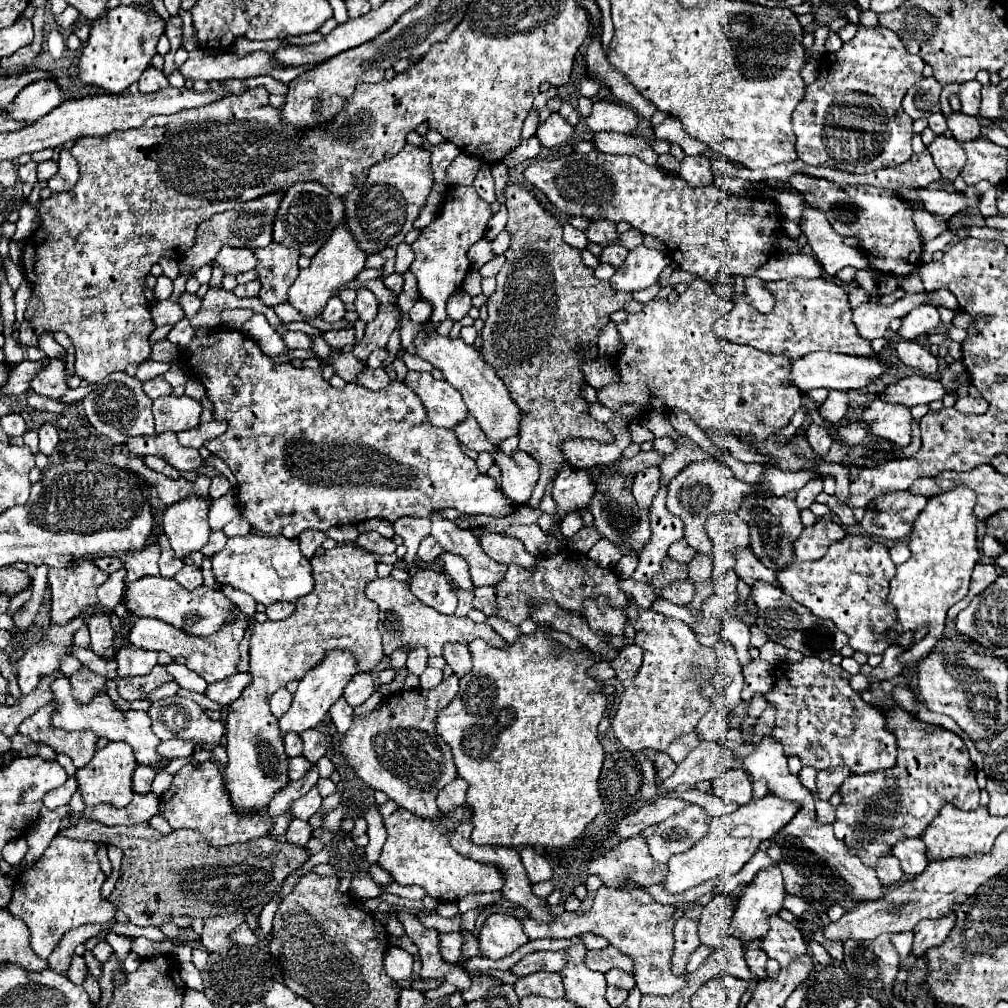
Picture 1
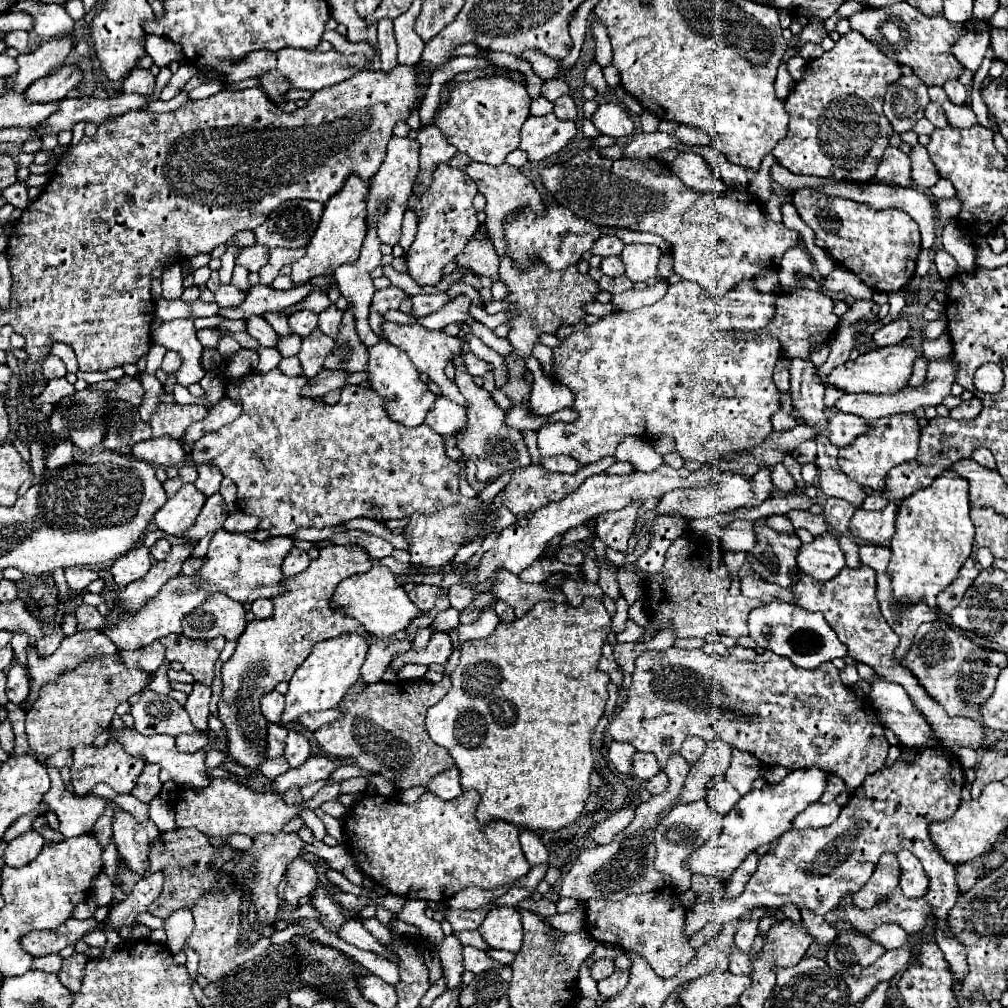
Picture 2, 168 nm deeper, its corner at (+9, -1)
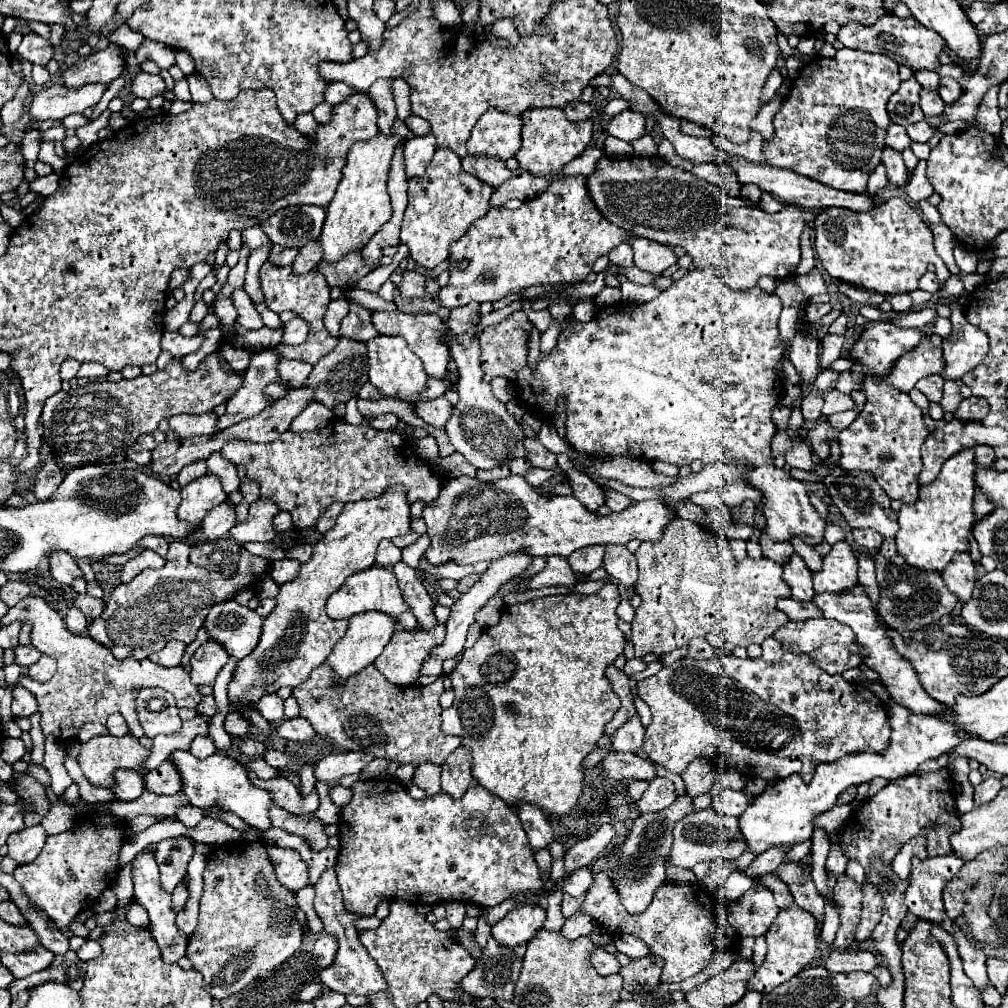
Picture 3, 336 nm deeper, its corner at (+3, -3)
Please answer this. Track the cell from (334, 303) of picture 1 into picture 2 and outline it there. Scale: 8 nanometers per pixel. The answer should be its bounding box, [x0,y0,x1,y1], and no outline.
[289,310,317,338]

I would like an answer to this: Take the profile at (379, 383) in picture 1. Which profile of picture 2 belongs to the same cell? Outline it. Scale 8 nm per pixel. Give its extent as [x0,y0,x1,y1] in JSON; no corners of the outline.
[301,370,347,398]

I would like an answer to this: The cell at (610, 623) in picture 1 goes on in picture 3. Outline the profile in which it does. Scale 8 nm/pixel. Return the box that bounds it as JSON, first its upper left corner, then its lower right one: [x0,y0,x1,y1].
[527,556,577,590]

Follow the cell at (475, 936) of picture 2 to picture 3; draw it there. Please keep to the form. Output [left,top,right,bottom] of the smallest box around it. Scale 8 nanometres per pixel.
[461,938,521,1000]

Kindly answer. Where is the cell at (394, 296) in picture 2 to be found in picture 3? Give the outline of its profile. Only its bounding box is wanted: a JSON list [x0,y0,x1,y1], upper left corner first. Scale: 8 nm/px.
[397,270,427,300]

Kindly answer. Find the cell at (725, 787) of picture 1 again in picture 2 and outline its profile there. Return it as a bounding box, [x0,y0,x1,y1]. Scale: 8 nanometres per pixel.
[707,780,741,816]

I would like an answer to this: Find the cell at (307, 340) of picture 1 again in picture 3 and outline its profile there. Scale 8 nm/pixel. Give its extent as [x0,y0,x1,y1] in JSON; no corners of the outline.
[231,288,263,330]

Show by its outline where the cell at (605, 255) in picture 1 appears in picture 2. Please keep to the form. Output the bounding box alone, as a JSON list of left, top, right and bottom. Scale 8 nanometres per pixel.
[601,256,623,276]

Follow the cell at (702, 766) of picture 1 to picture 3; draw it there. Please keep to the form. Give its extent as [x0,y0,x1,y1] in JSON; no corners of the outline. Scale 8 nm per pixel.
[637,778,677,812]

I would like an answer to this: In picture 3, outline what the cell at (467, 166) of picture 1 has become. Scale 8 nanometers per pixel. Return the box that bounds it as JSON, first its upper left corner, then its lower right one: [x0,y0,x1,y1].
[461,156,511,190]

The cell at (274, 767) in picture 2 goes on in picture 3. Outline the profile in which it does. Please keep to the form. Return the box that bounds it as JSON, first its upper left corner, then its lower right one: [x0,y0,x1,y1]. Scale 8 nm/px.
[247,758,279,780]

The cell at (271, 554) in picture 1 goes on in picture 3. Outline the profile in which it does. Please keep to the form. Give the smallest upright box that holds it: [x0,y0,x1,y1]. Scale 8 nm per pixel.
[87,540,271,660]

